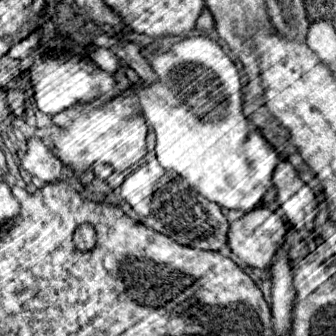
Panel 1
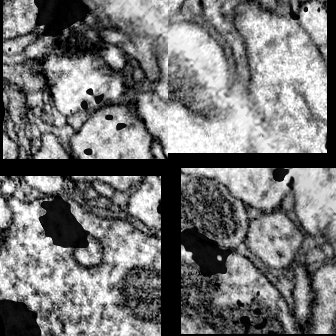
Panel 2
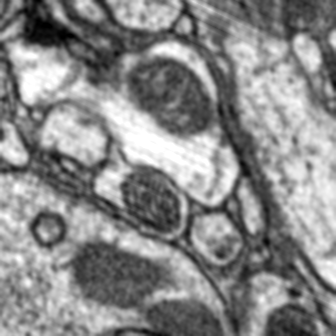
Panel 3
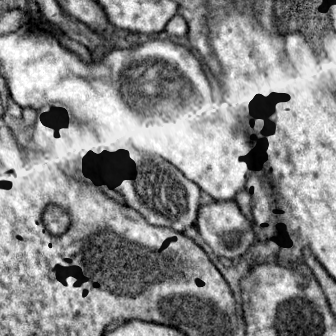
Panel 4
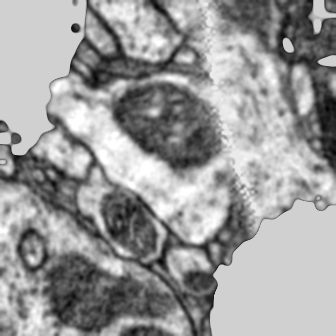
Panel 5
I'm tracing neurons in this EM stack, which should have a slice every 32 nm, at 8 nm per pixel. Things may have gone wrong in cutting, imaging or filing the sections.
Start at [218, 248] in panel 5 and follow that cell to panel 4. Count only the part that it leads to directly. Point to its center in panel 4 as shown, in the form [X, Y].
[244, 200]

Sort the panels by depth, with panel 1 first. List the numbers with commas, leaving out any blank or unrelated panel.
1, 2, 3, 4, 5

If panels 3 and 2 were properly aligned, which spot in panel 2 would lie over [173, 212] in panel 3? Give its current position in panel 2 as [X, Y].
[229, 217]

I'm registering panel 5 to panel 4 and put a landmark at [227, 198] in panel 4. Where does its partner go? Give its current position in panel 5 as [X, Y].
[196, 245]

